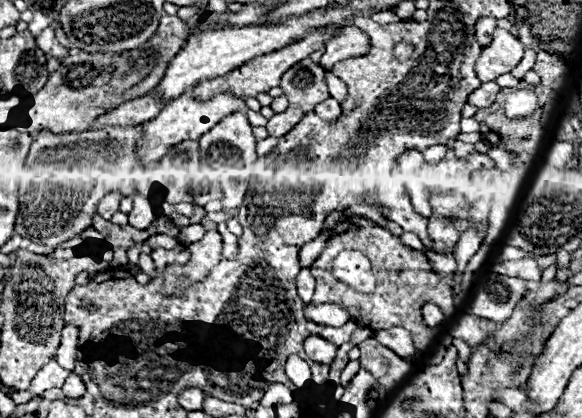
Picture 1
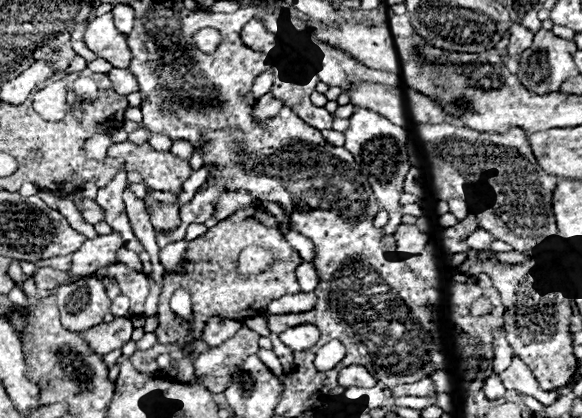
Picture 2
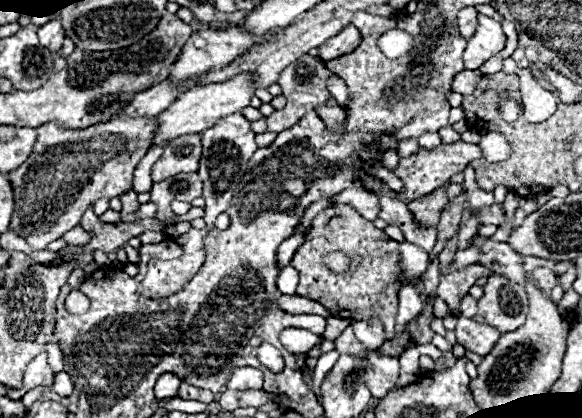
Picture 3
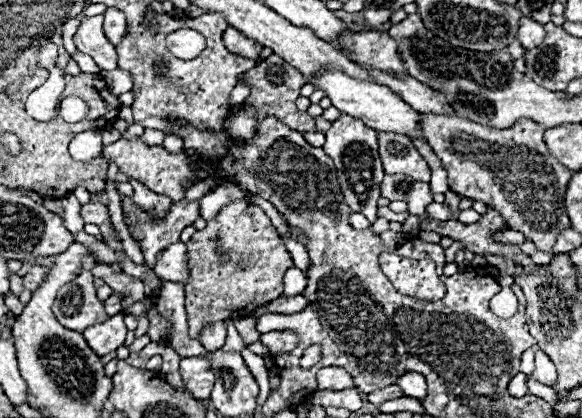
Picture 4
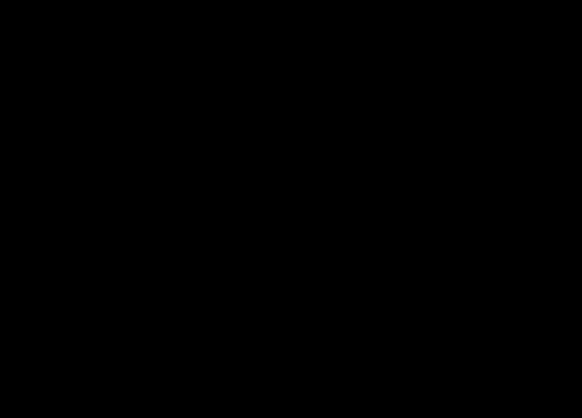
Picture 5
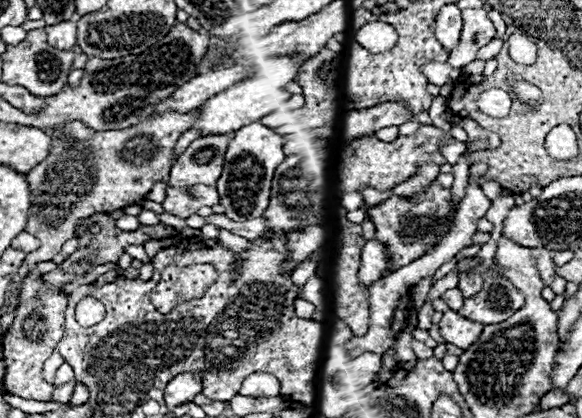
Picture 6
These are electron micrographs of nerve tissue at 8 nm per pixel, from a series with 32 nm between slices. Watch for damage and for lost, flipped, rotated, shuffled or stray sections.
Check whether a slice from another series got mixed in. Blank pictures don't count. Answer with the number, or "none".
none

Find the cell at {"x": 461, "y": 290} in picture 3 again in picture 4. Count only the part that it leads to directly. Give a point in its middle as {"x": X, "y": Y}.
{"x": 129, "y": 290}

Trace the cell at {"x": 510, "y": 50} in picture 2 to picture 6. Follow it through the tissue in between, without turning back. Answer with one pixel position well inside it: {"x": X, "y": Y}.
{"x": 62, "y": 37}

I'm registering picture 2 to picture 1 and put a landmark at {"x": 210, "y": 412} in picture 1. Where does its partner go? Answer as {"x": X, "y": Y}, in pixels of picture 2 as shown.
{"x": 430, "y": 393}

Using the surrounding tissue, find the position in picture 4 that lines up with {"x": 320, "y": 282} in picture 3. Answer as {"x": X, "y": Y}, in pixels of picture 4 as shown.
{"x": 261, "y": 282}

